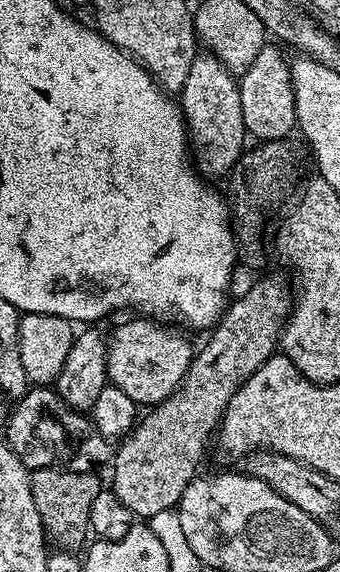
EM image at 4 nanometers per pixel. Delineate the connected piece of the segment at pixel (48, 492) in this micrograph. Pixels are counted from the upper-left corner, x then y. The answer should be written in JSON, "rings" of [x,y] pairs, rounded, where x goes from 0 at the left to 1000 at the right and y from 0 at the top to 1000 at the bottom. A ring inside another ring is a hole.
{"rings":[[[171,815],[91,823],[97,881],[109,881],[109,895],[126,911],[129,935],[147,946],[153,941],[171,960],[221,965],[235,960],[232,953],[241,956],[259,946],[268,925],[262,888],[274,888],[274,874],[297,855],[291,832],[279,825],[179,822]]]}

